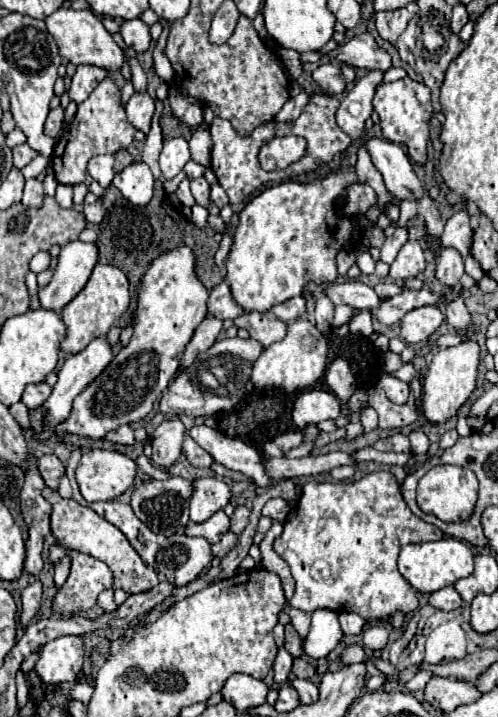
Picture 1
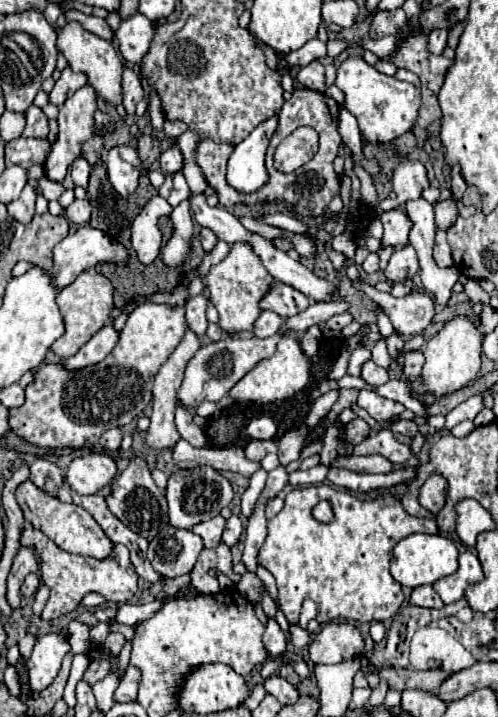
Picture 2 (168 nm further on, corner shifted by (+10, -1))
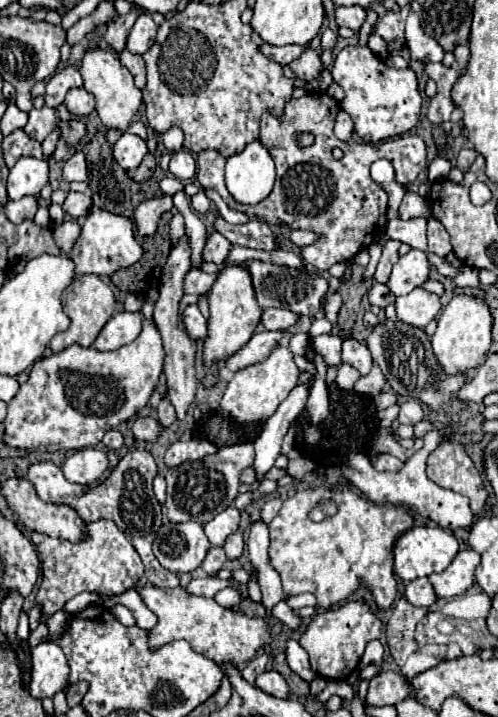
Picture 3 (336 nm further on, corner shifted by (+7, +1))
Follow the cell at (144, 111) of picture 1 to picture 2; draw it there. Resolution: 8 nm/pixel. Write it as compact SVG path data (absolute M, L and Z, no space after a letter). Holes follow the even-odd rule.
M124 68L122 86L124 86L124 102L122 104L124 104L126 112L132 116L136 110L136 102L144 98L144 88L142 88L140 76L132 68Z

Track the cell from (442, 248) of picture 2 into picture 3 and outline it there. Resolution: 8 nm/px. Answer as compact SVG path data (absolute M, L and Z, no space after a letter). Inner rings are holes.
M429 218L429 228L427 228L427 240L429 240L429 250L435 252L437 256L447 256L451 254L451 242L445 226L437 218Z

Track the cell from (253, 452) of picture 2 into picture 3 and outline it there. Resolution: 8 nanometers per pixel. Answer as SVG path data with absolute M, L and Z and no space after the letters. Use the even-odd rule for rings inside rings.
M251 442L221 446L217 454L205 456L197 462L183 462L181 466L169 468L167 480L167 500L165 510L171 522L199 522L205 524L215 518L221 510L229 508L239 494L239 476L245 468L253 464L255 446Z

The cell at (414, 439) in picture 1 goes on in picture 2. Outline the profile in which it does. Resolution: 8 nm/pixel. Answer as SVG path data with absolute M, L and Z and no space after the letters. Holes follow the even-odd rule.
M400 418L398 422L392 424L392 430L394 430L394 432L400 432L400 434L404 434L404 436L414 438L416 432L418 432L418 424L416 424L414 420L404 420L404 418Z

